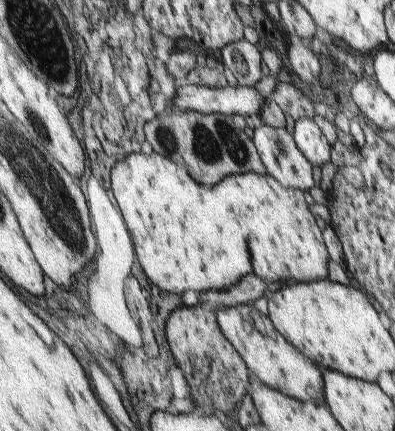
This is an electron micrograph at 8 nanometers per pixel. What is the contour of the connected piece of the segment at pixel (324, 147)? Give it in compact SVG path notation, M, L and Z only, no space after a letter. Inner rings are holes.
M298 119L294 122L292 138L299 153L312 166L322 166L331 160L330 145L312 119Z

